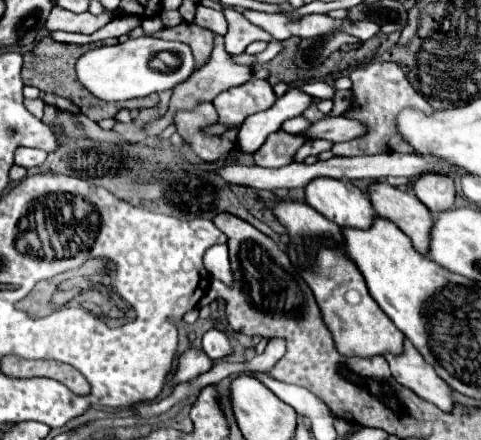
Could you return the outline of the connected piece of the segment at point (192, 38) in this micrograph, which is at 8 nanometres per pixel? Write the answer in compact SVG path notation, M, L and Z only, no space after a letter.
M180 24L176 28L164 28L160 32L154 32L152 36L164 38L164 40L178 40L178 42L188 44L192 48L194 58L196 58L196 70L198 70L198 66L202 66L210 60L214 34L206 28L200 28L196 24Z

